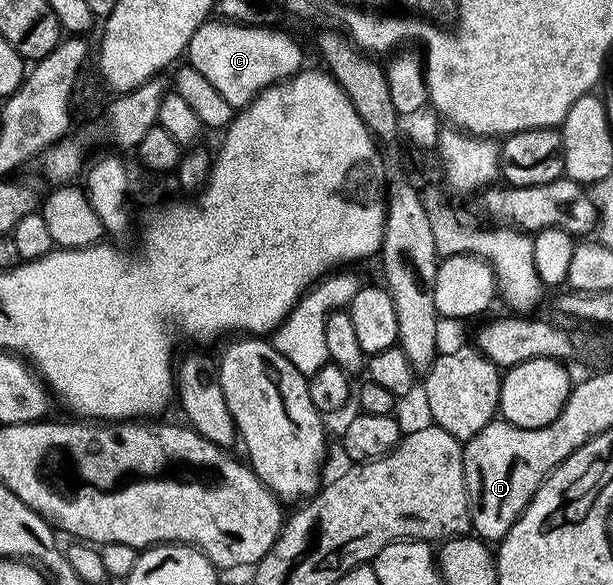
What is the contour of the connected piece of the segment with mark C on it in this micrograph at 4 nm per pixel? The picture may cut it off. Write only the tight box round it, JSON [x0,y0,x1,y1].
[187,17,306,109]

